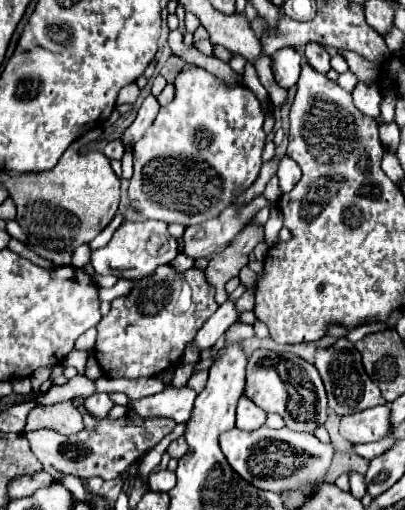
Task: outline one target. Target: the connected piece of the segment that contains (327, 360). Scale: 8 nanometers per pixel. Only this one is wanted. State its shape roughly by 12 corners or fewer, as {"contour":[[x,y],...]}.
{"contour":[[348,338],[314,366],[338,416],[386,404]]}

